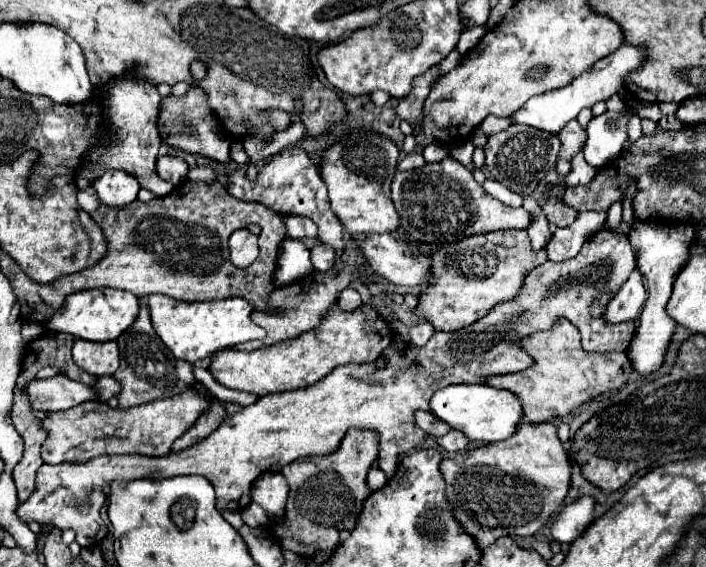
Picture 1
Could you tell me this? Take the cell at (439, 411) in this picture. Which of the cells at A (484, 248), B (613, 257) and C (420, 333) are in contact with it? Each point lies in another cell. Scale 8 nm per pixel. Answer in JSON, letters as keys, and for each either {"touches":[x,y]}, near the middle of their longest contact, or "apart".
{"A":"apart","B":{"touches":[448,385]},"C":"apart"}

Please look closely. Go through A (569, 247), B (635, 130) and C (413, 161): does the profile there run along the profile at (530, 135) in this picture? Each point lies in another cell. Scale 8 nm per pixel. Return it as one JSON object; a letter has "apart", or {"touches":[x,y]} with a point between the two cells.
{"A":"apart","B":"apart","C":"apart"}

